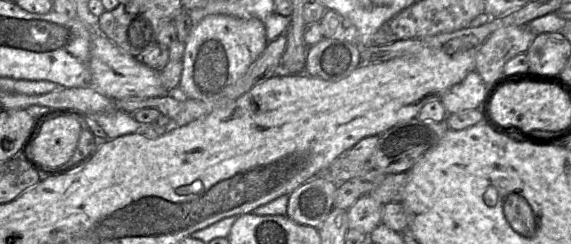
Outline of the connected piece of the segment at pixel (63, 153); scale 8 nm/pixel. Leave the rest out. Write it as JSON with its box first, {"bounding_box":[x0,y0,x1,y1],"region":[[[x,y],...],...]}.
{"bounding_box":[21,116,80,168],"region":[[[64,116],[53,118],[31,135],[21,155],[34,165],[61,168],[71,161],[80,133],[79,120]]]}

